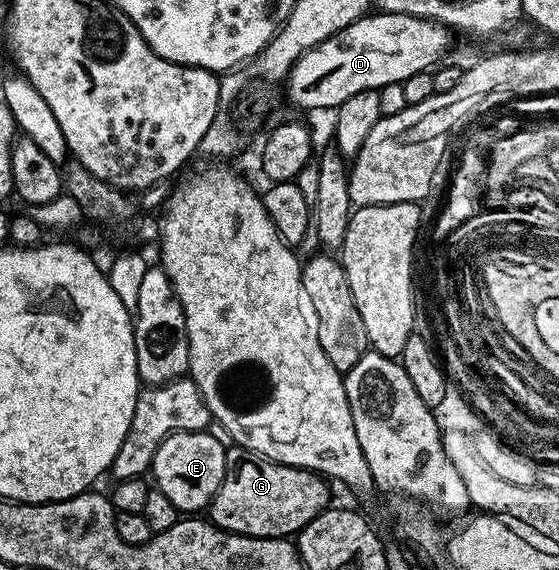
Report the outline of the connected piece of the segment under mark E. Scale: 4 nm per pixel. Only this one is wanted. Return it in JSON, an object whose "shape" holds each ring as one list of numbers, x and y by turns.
{"shape":[[210,431,201,433,173,433,160,447,154,456,152,466,153,484,176,507,186,515,194,515,197,509,205,510,213,501,216,491,226,474,227,446,221,445]]}

